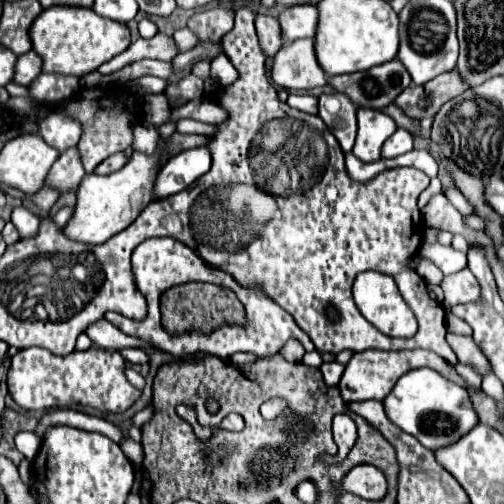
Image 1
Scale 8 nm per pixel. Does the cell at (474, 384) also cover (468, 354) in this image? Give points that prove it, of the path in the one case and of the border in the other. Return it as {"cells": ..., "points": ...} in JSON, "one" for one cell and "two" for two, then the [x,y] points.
{"cells":"two","points":[[458,363],[468,364],[469,366],[472,366],[482,377]]}

